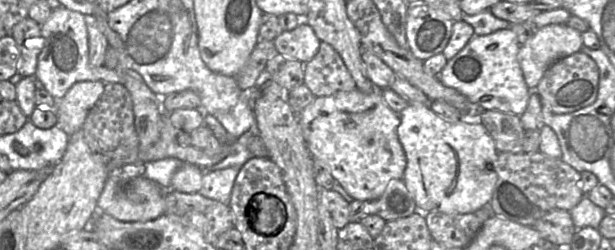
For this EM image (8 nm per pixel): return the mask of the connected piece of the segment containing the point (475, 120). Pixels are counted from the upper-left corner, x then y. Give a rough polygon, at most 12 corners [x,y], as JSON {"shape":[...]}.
{"shape":[[409,102],[404,177],[350,222],[490,204],[499,152],[479,113]]}

